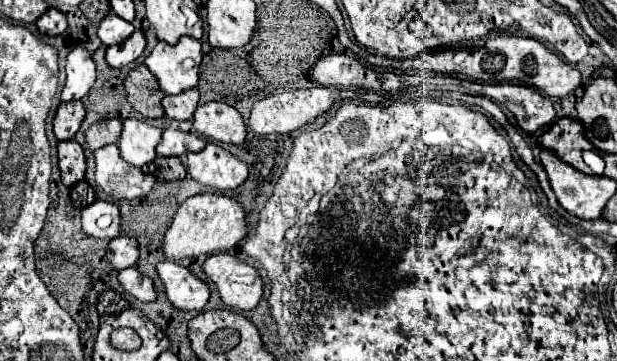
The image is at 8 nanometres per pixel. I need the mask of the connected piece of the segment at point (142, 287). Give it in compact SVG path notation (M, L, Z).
M129 267L119 271L117 281L121 283L121 287L131 293L135 299L139 301L155 301L155 289L153 289L153 281L149 277L143 277L137 269Z

